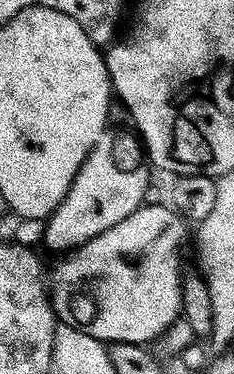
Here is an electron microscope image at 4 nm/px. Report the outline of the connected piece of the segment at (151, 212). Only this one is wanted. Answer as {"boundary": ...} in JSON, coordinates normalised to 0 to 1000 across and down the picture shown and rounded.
{"boundary":[[[603,548],[556,580],[504,591],[453,623],[376,642],[355,658],[312,668],[214,735],[214,797],[239,829],[244,856],[278,874],[329,874],[385,901],[449,922],[483,917],[645,920],[645,906],[679,909],[731,864],[774,850],[778,722],[769,725],[769,668],[808,610],[795,591],[731,551],[632,553]]]}

